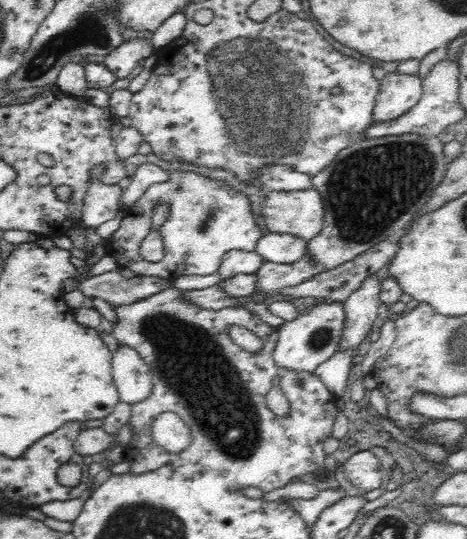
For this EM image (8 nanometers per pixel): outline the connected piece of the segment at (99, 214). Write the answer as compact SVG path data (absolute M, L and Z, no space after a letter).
M104 183L102 188L88 189L81 221L88 223L91 227L98 227L112 220L116 212L122 210L120 209L122 194L124 194L124 188L118 186L118 183L113 185Z

